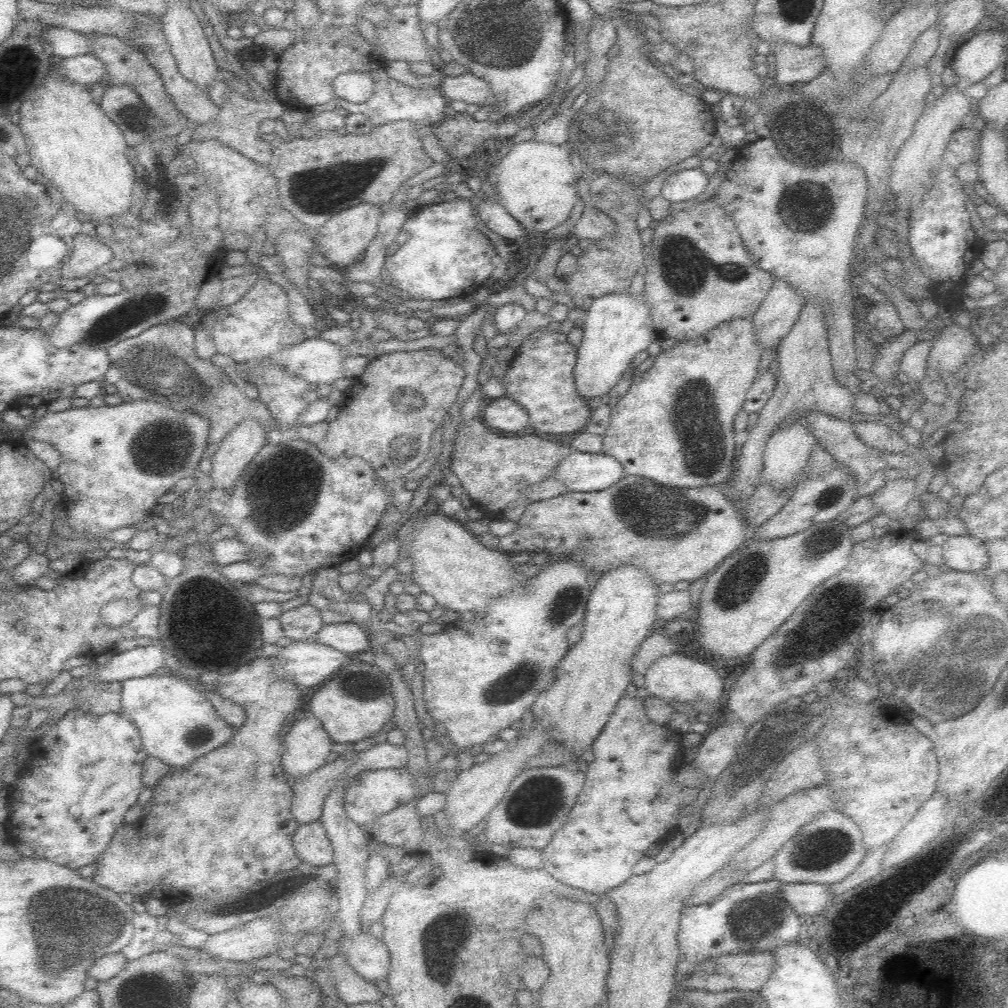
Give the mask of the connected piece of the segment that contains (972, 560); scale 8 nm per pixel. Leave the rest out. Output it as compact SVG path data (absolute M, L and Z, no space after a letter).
M972 535L951 536L942 546L946 569L960 572L978 572L988 566L988 554L983 540Z

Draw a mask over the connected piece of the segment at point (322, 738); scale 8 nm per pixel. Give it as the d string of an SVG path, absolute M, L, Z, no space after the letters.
M310 712L297 717L290 731L284 735L282 743L284 750L282 756L280 756L280 764L284 769L284 773L287 776L294 776L295 779L312 773L313 770L326 764L326 758L328 758L328 754L334 744L333 740L330 739L330 735L324 729L324 725L320 724L318 718L314 717Z

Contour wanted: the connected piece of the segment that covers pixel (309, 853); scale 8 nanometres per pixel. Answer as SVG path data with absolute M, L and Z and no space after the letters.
M320 820L299 824L292 843L302 863L326 866L333 862L333 848Z

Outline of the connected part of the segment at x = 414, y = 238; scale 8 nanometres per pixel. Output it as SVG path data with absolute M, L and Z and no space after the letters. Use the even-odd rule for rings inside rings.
M455 197L442 204L424 205L413 210L397 236L398 250L382 265L380 281L392 288L409 292L414 299L449 300L462 298L480 288L501 263L492 240L478 228L479 216L476 206L470 200Z

